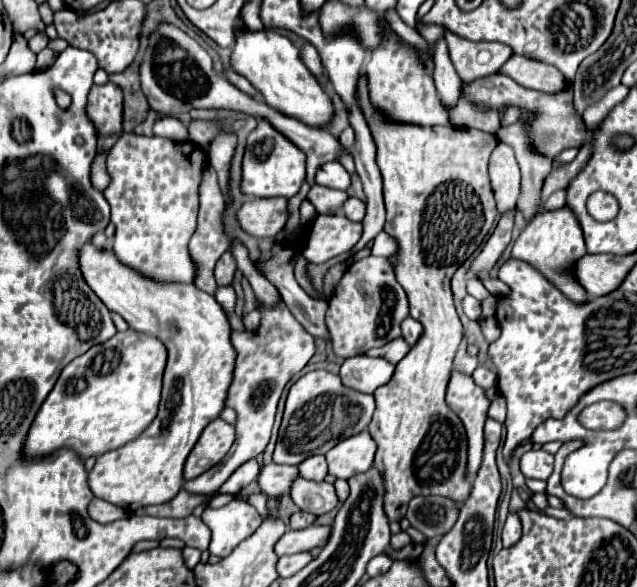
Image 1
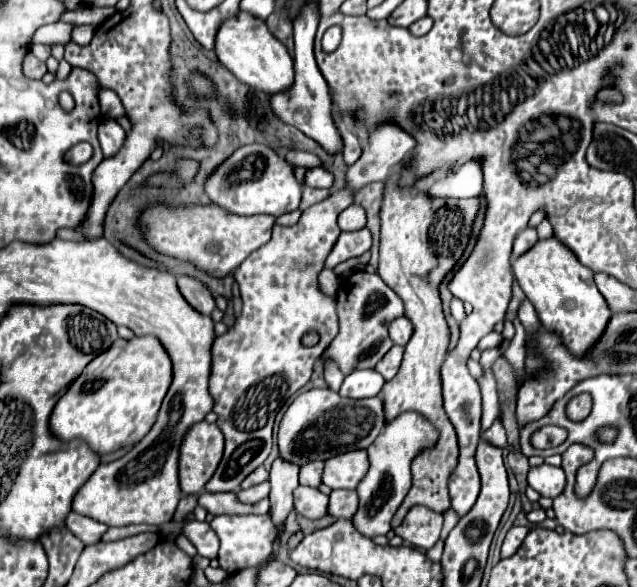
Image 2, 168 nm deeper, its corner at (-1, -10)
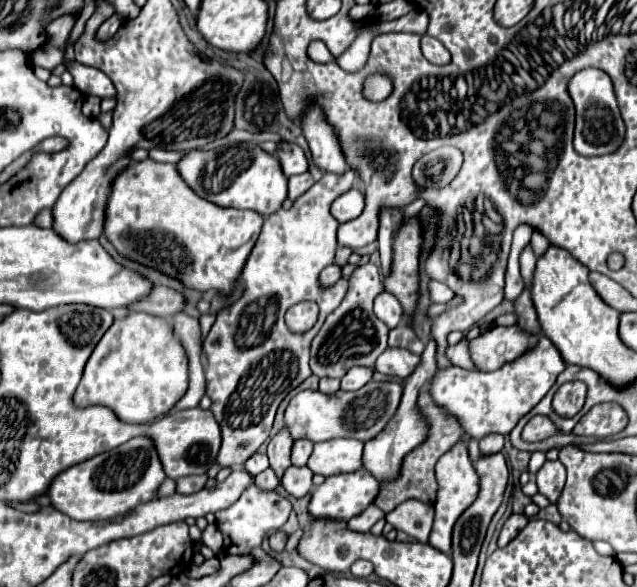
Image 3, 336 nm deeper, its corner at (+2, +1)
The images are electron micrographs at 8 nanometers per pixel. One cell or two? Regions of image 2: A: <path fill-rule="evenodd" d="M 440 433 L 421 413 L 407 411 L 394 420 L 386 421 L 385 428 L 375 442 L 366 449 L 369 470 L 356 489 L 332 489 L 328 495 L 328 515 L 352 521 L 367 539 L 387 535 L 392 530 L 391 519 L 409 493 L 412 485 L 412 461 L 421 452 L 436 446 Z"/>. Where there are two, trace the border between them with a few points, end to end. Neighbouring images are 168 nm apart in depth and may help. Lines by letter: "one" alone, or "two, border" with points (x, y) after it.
A: two, border (356, 489), (358, 507), (351, 517), (352, 520)

